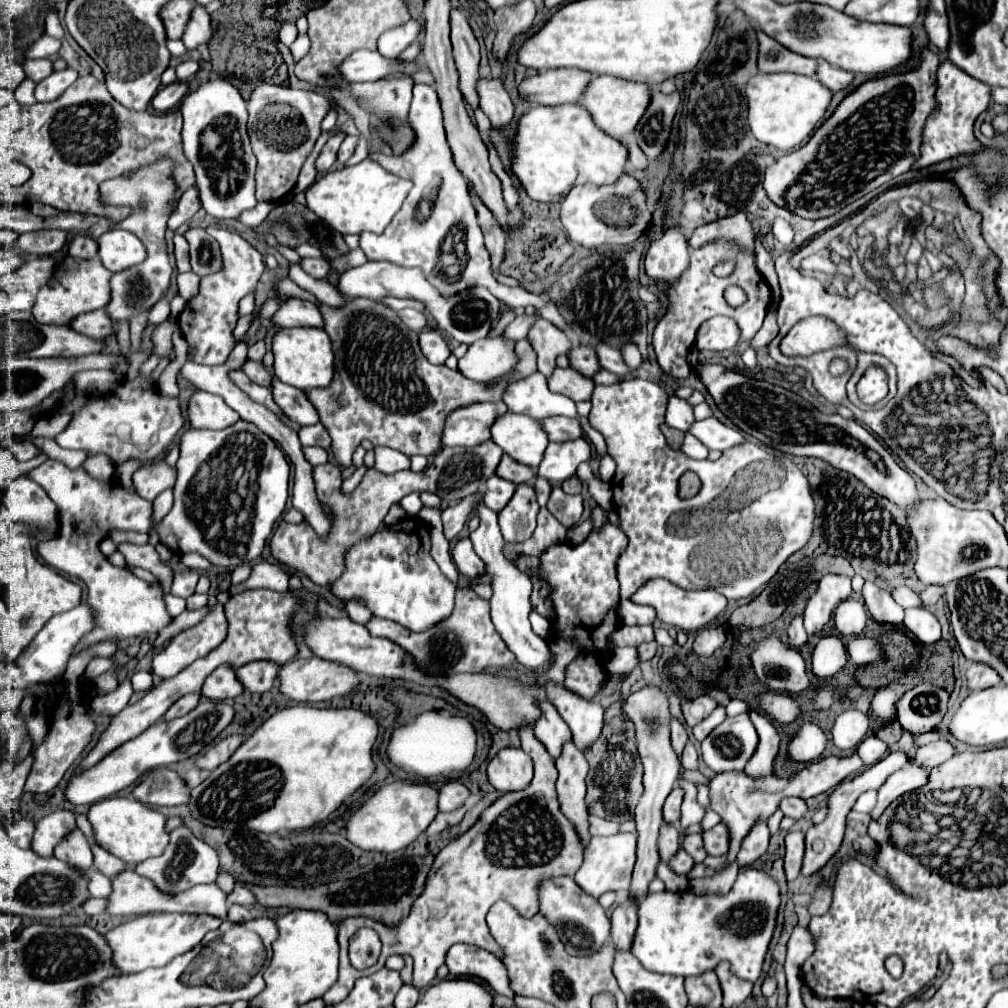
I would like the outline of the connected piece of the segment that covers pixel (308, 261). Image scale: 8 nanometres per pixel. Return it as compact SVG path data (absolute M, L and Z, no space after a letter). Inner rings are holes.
M302 258L300 266L302 266L302 268L304 268L312 278L318 278L318 280L326 278L326 274L330 272L328 262L322 260L322 258Z

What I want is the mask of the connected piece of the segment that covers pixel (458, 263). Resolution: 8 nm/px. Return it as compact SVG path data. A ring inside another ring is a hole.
M414 86L408 122L416 134L410 150L406 150L402 156L370 154L368 158L382 164L388 172L412 180L414 188L384 234L360 234L360 248L368 260L390 260L406 268L422 268L426 280L444 296L456 294L468 286L490 286L494 280L490 254L484 246L482 230L476 220L470 188L452 160L442 126L440 100L432 86Z

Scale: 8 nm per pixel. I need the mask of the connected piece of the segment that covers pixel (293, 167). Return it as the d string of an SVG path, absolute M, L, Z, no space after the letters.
M260 84L254 88L248 104L248 136L252 144L252 152L258 160L256 166L256 200L264 202L274 202L284 198L284 194L292 192L296 186L298 172L306 160L306 156L312 152L316 138L320 136L320 122L330 110L330 100L324 98L322 94L310 92L310 90L296 90L288 86L274 86L274 84Z

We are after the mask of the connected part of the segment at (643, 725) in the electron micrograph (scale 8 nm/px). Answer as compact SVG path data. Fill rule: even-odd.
M646 686L646 688L630 694L622 702L622 710L636 724L638 752L640 752L640 760L644 764L644 794L634 810L638 850L636 850L636 864L634 864L634 872L632 872L632 888L630 888L630 892L636 898L642 898L648 892L648 884L650 884L650 880L654 880L656 866L660 862L656 840L658 840L658 830L662 826L662 804L664 804L666 796L676 788L680 762L670 744L670 728L668 728L670 712L668 712L668 700L666 700L664 692L660 692L656 686Z

